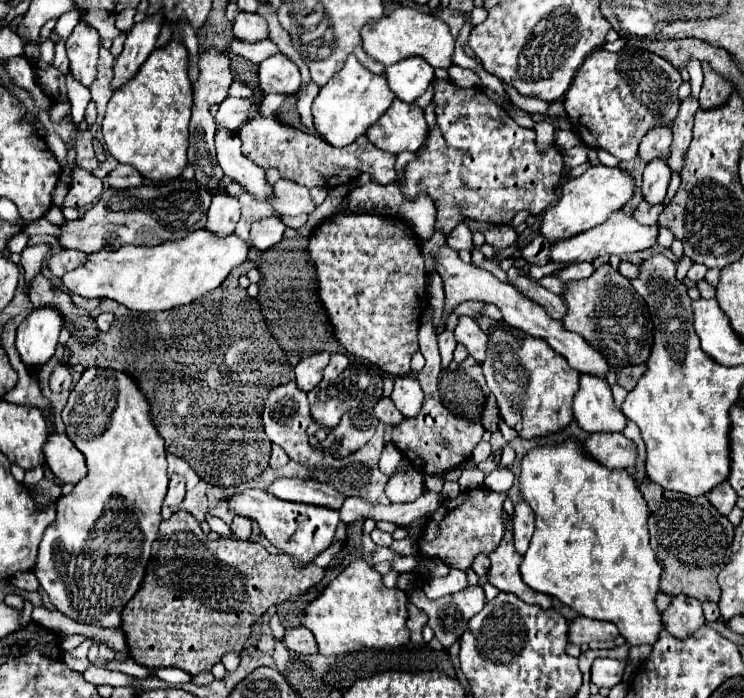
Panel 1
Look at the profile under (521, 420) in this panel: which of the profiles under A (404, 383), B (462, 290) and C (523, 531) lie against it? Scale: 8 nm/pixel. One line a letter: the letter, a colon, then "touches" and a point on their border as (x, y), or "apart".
A: apart
B: touches (556, 351)
C: apart

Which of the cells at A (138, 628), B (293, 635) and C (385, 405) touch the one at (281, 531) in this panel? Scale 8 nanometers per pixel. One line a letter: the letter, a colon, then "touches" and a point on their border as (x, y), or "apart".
A: touches (293, 559)
B: apart
C: apart

